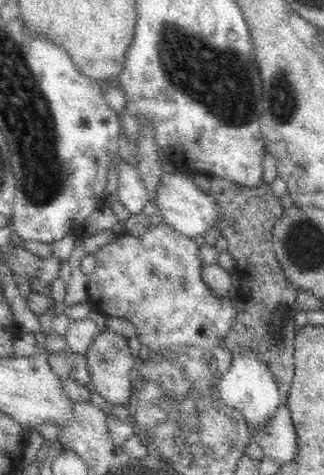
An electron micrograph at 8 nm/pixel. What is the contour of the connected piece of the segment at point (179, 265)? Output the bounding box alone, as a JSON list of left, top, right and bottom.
[80,223,236,365]

